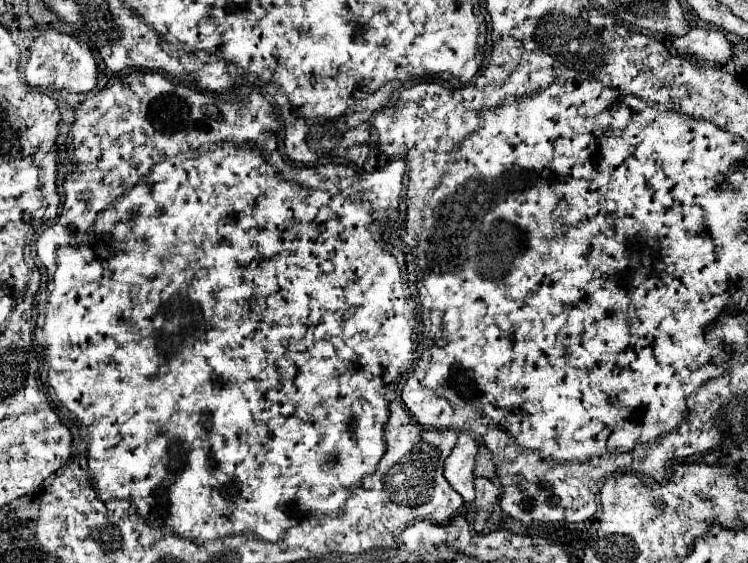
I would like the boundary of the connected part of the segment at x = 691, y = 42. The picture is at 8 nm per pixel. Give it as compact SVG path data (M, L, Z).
M692 27L686 37L674 39L674 47L682 57L706 59L706 61L718 63L718 67L732 61L732 45L722 31Z

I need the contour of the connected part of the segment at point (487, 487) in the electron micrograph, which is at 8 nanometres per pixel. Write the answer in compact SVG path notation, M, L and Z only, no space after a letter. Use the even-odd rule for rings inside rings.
M476 477L474 485L476 485L476 501L474 501L474 505L476 505L476 517L474 517L474 529L480 533L484 529L486 519L492 513L492 505L498 499L500 491L498 491L498 487L494 487L492 481L488 481L484 477Z

